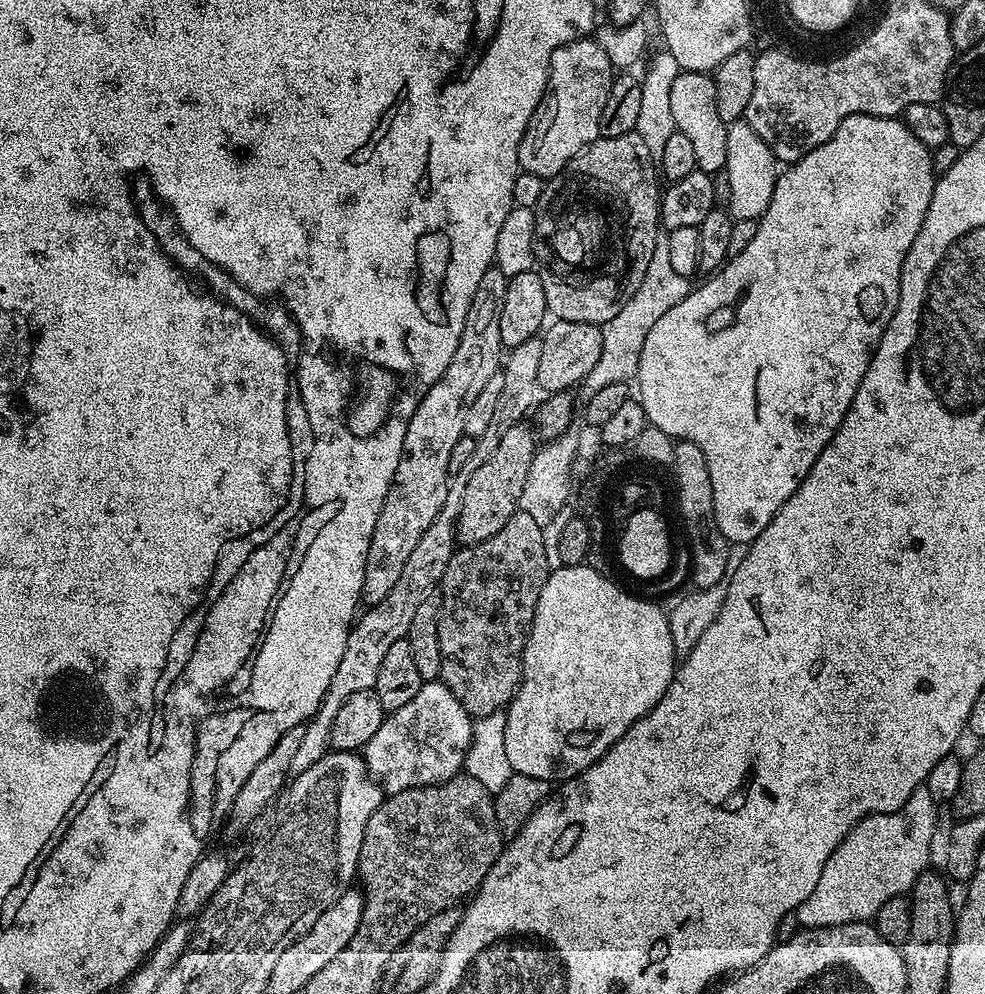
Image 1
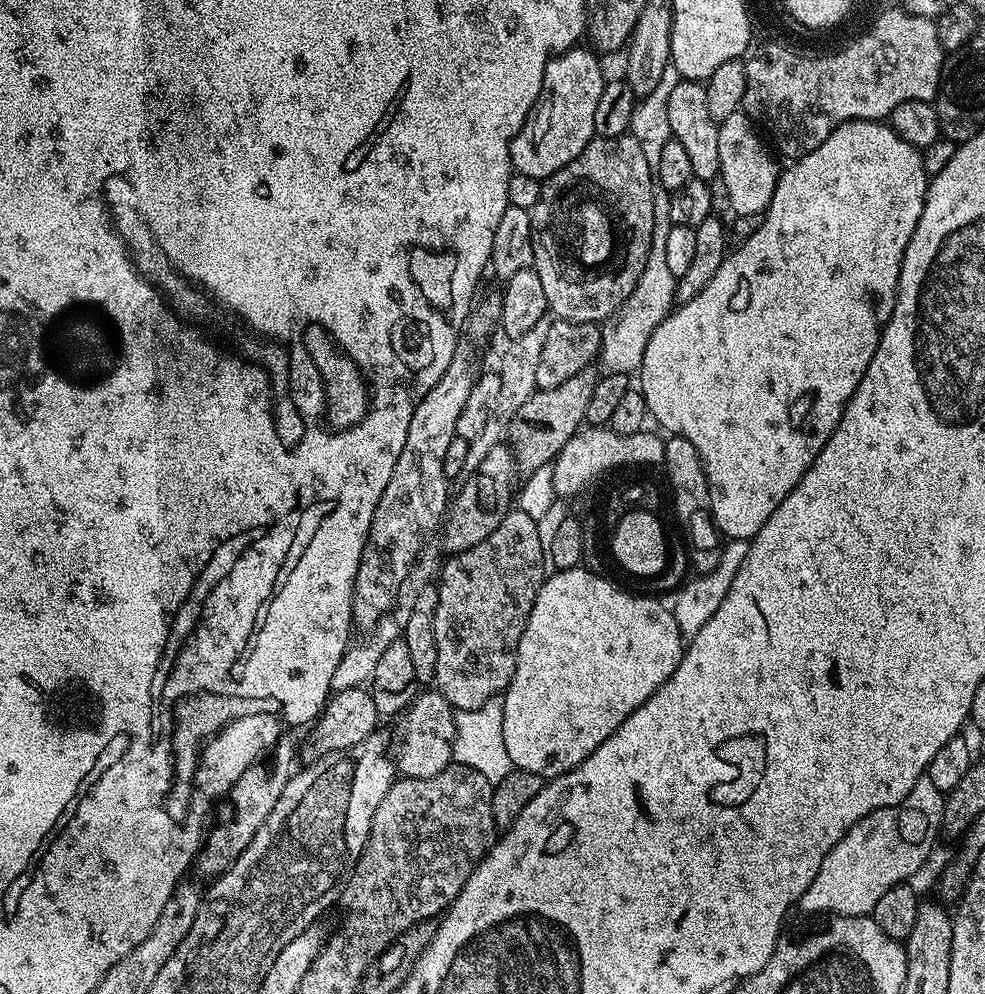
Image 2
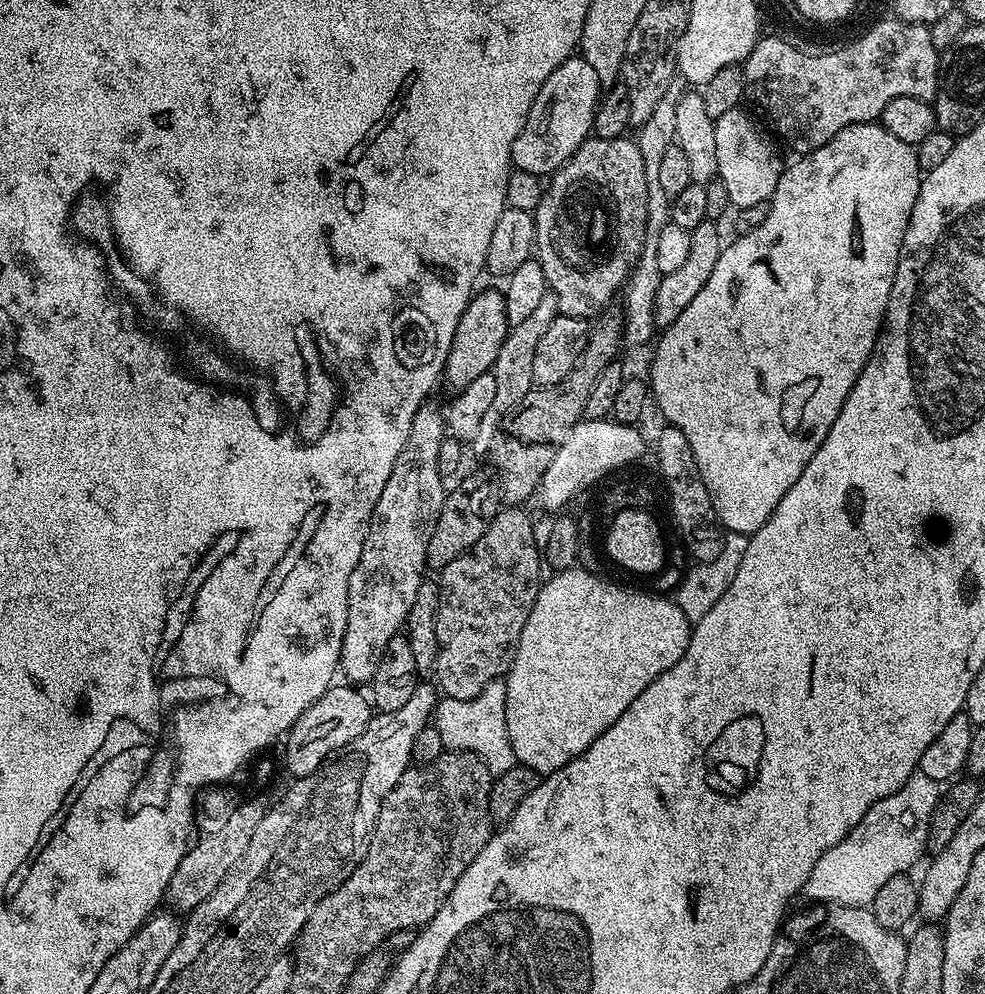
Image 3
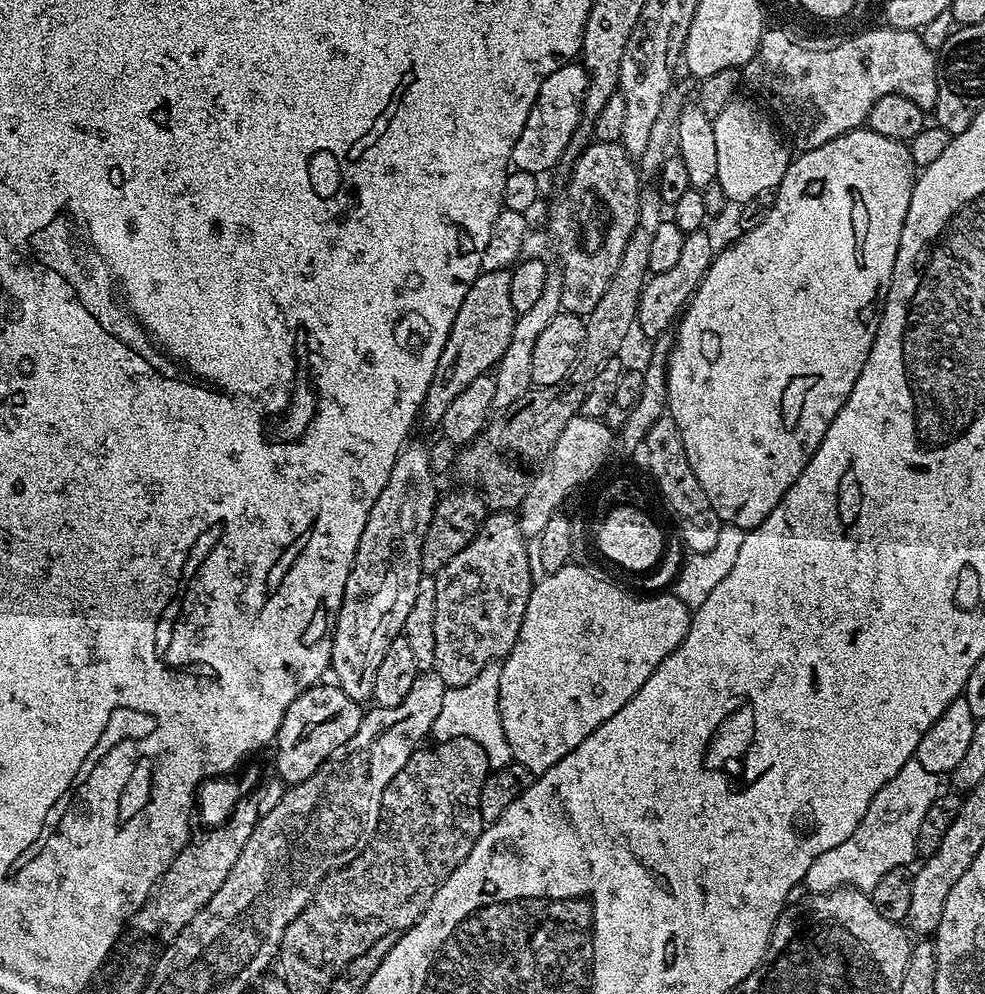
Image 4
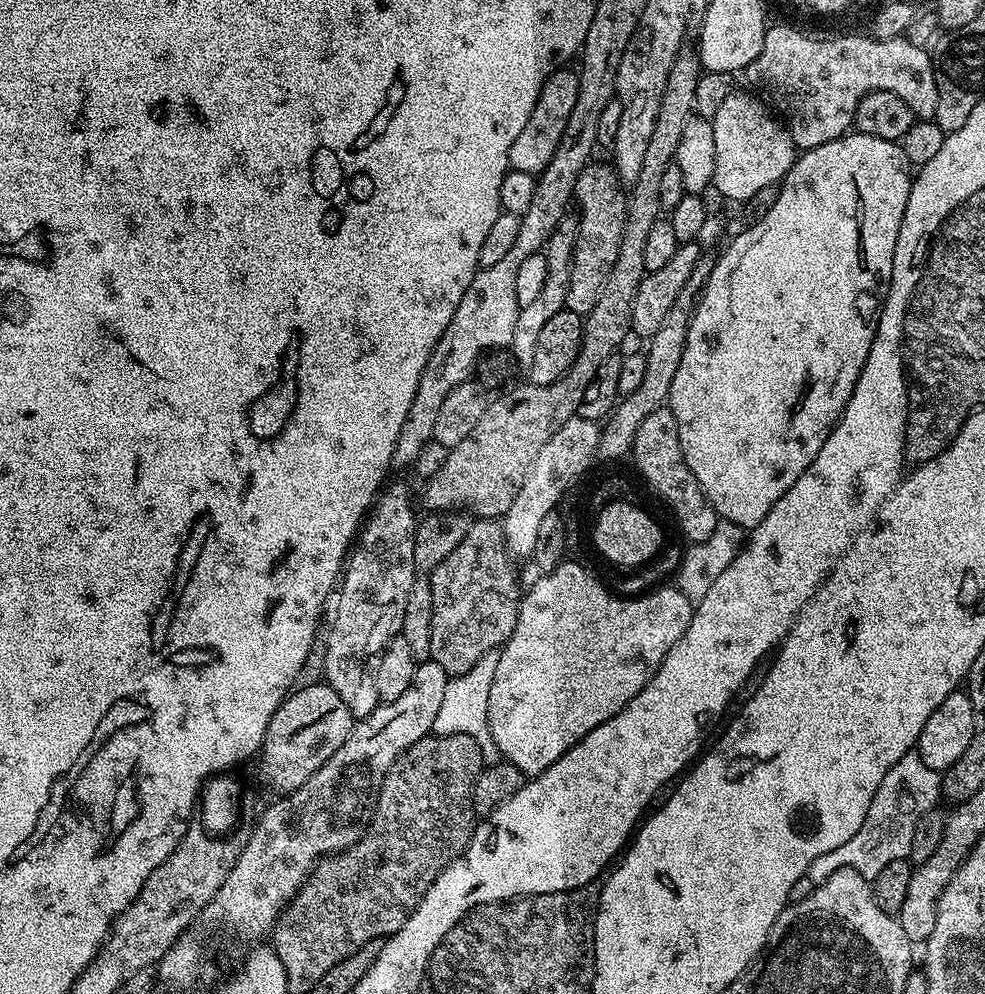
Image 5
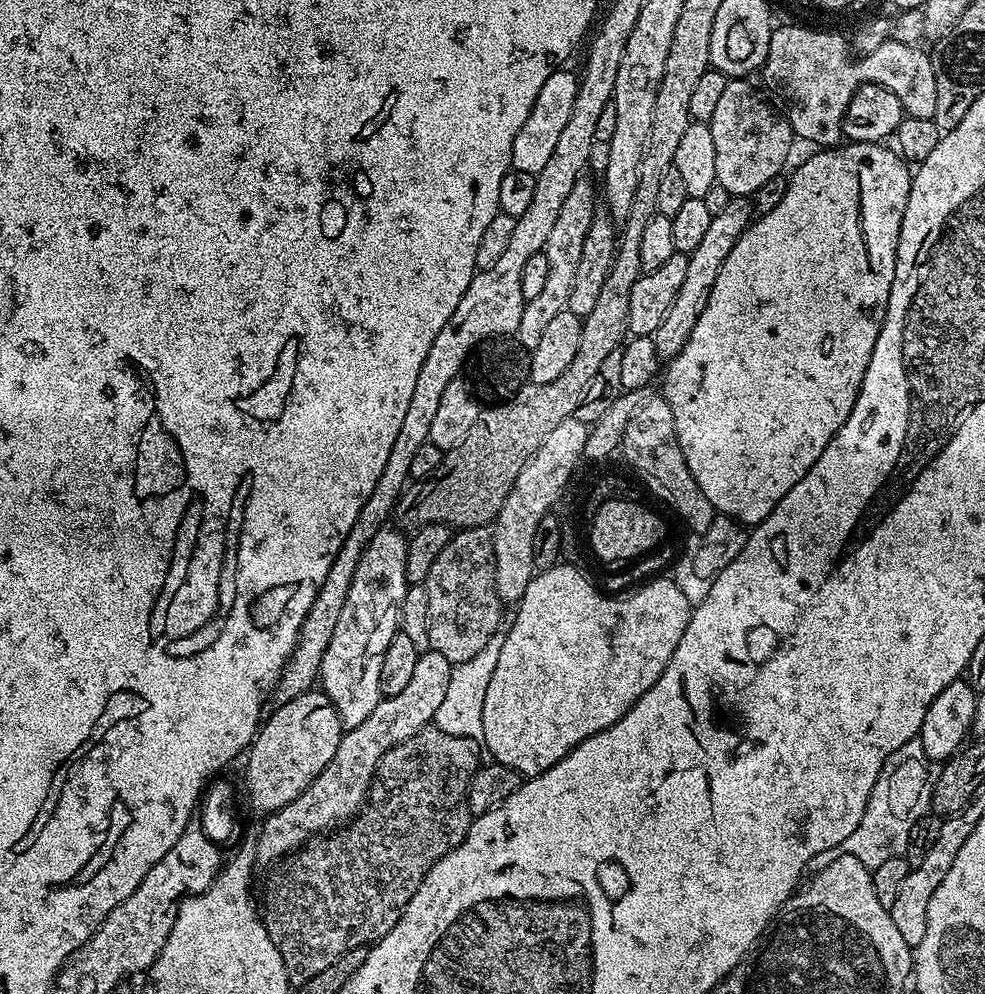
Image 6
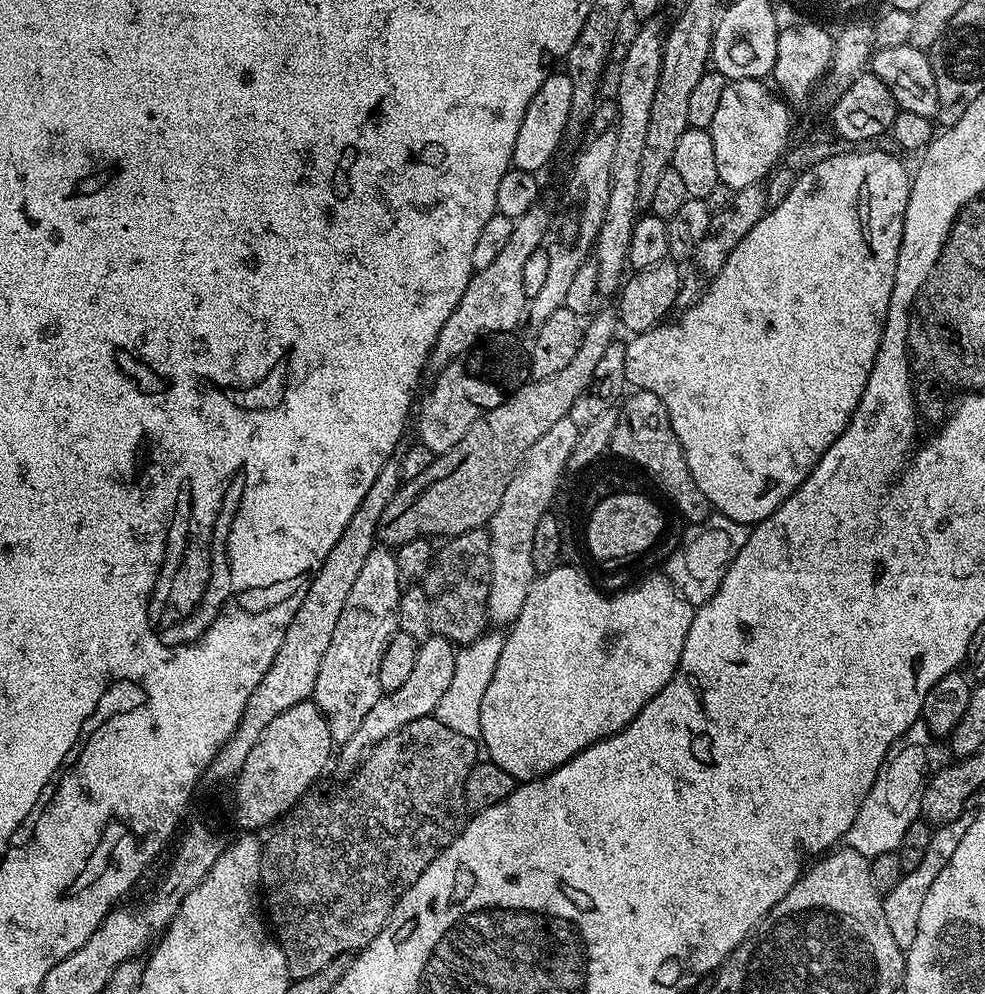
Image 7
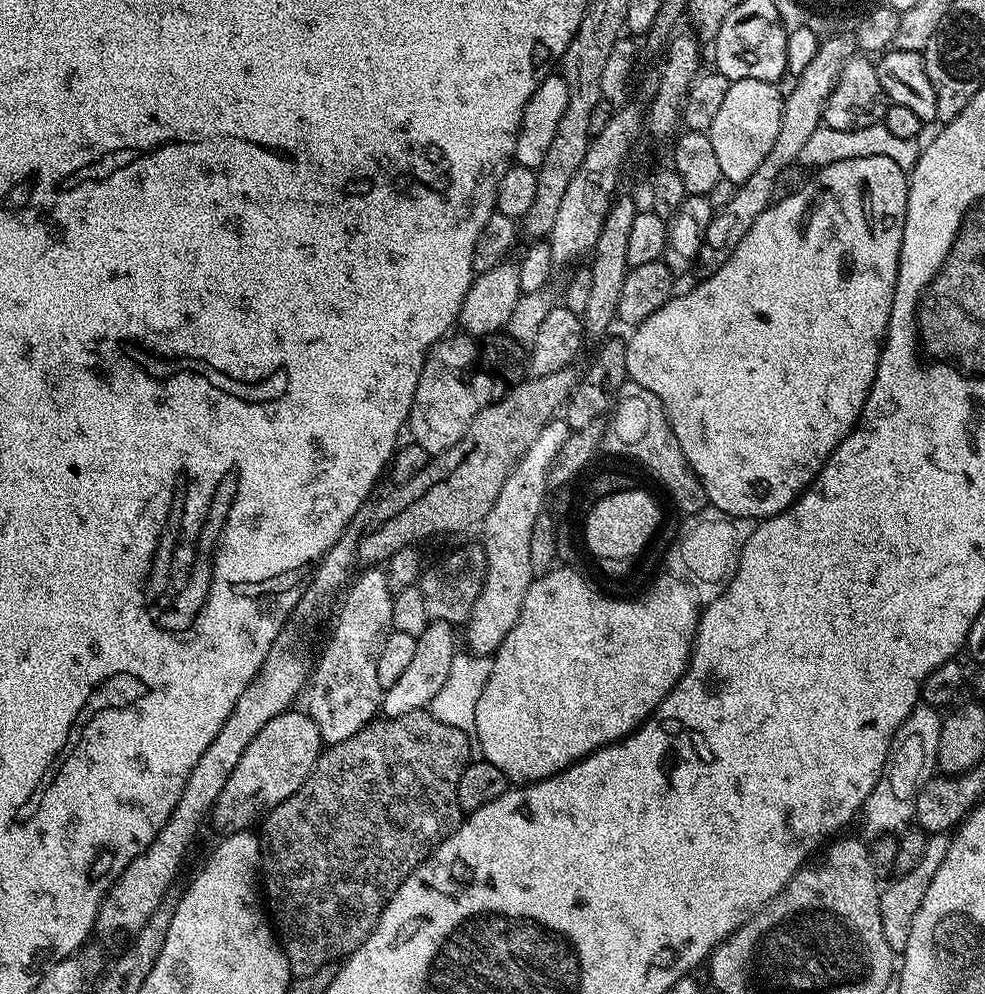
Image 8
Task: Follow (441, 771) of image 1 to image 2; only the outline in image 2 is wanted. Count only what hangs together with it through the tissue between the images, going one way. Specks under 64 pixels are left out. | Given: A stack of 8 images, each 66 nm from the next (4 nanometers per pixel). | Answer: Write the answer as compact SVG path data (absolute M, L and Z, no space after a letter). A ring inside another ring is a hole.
M424 690L417 695L403 717L400 745L394 748L394 763L401 777L430 778L453 763L452 743L456 737L455 713L441 692Z

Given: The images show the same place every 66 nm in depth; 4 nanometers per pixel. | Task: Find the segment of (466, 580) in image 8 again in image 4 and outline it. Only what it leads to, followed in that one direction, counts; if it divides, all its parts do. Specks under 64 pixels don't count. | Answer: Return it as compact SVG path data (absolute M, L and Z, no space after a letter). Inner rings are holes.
M496 510L485 515L478 534L442 570L437 572L436 601L434 602L434 662L432 667L442 678L445 688L461 688L484 668L503 661L510 654L526 614L528 599L532 593L534 577L528 565L529 541L521 533L517 513L512 510Z

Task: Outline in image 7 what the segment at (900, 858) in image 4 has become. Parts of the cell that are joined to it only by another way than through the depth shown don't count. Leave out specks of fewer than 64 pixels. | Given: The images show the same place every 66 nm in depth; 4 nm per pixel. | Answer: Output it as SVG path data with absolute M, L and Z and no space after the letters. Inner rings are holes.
M924 722L911 724L906 734L893 742L878 770L874 786L870 786L870 794L866 794L850 830L844 836L843 843L847 847L869 858L899 849L907 828L920 816L922 794L934 768L932 759L940 752L936 742L937 737Z

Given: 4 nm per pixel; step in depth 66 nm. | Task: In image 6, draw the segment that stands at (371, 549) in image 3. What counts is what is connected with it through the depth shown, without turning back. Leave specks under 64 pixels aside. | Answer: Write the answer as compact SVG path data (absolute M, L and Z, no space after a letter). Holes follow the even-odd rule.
M380 528L378 534L370 538L370 546L366 546L362 558L358 558L358 570L354 570L354 582L350 582L350 590L346 594L346 606L342 606L338 626L334 626L330 646L326 646L326 654L322 654L318 684L334 704L334 710L338 710L338 718L344 723L345 729L362 726L362 722L366 722L366 718L374 714L374 706L380 704L382 654L386 654L386 646L390 646L390 642L400 631L402 598L406 598L406 590L410 587L406 578L408 541L403 531L393 528Z

